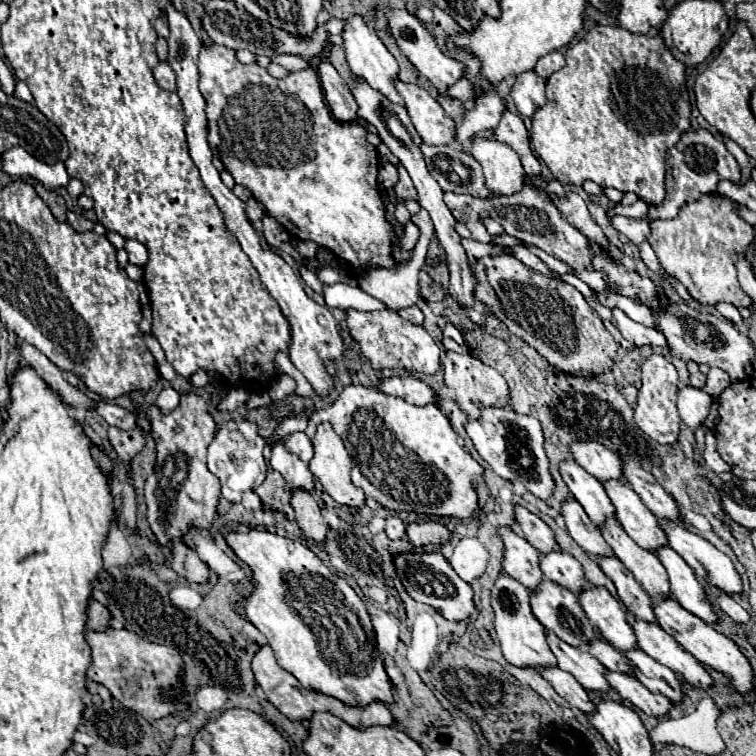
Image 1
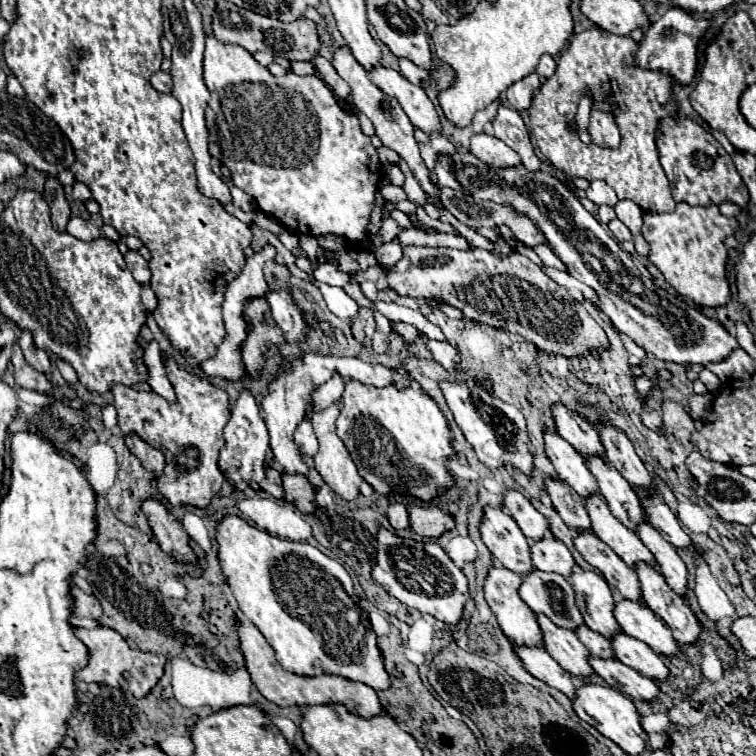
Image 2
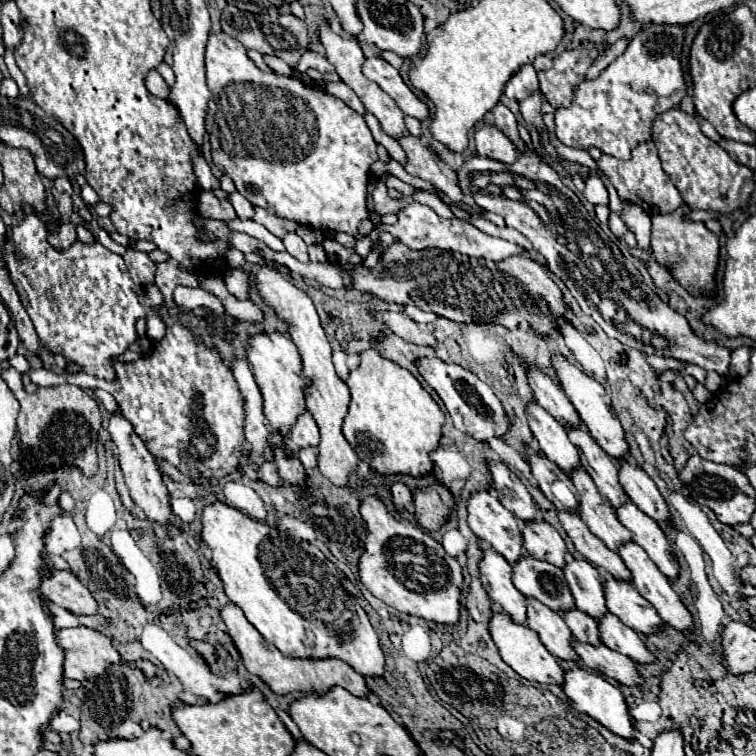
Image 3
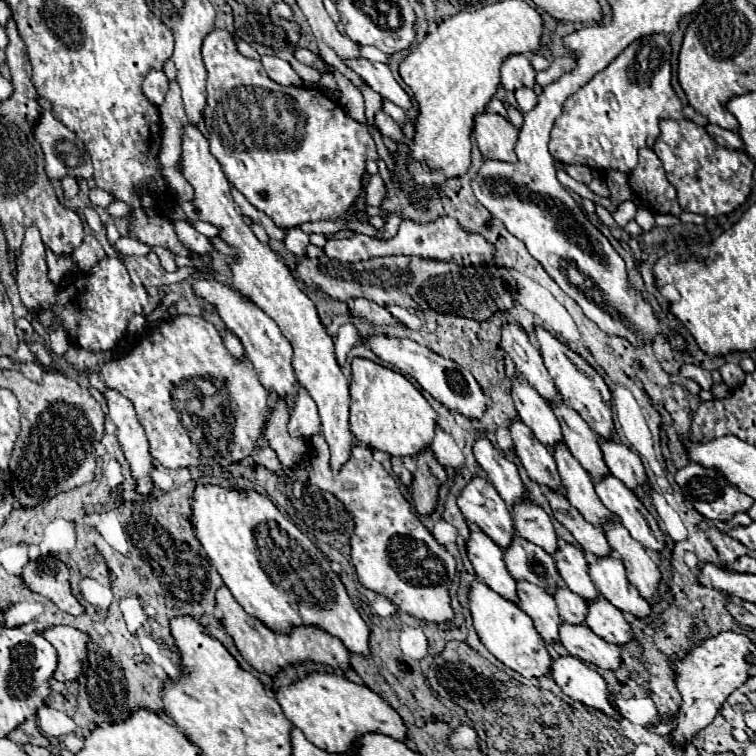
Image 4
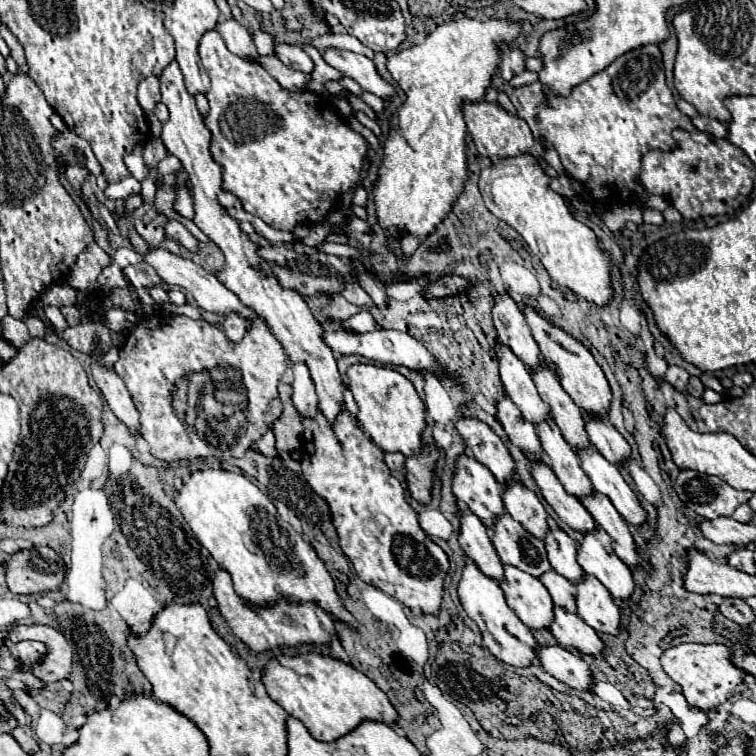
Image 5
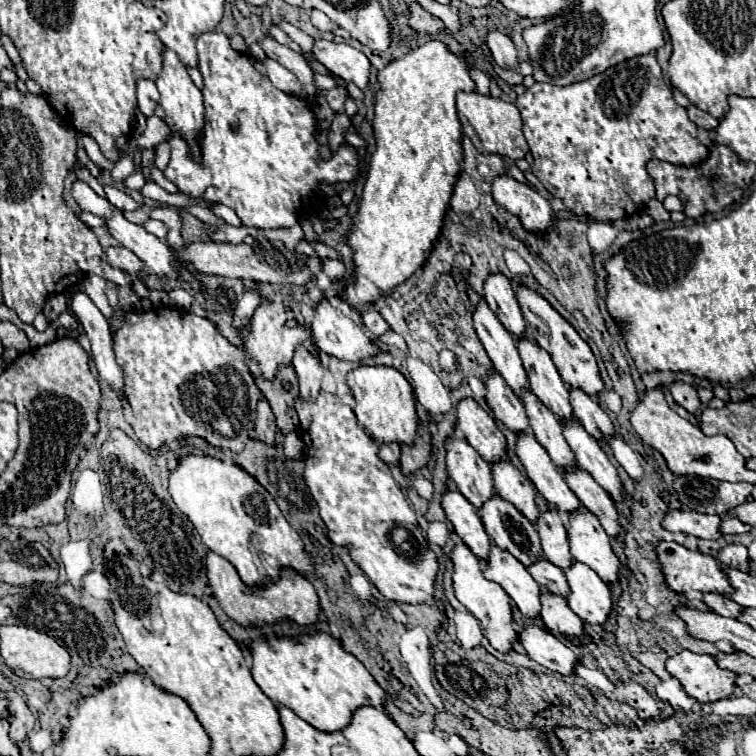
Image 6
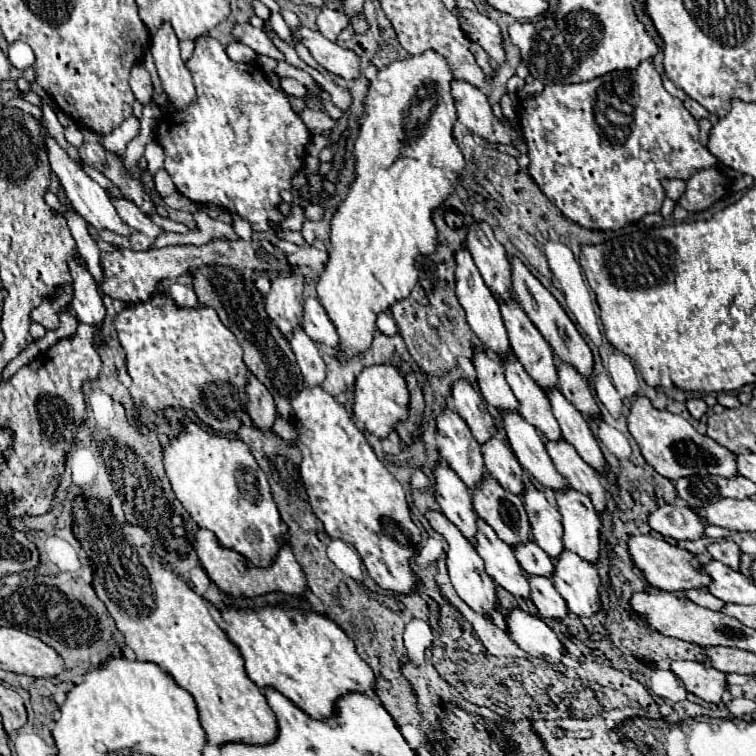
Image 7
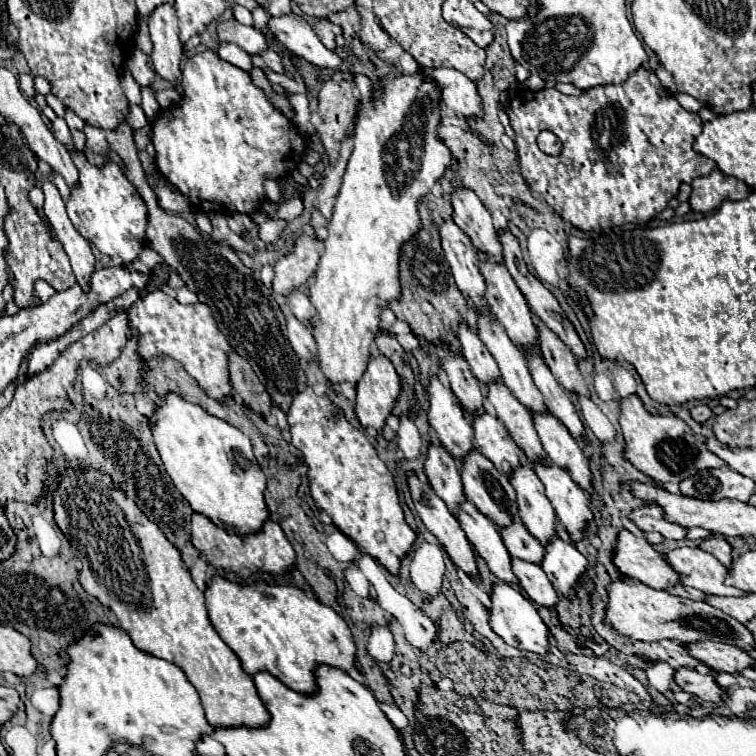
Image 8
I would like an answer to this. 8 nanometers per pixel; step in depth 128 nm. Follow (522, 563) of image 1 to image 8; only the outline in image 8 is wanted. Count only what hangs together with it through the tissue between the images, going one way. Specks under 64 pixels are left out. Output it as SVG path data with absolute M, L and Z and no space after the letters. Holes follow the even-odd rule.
M430 376L430 408L428 420L436 430L444 448L456 458L474 448L474 430L472 430L472 416L464 412L460 400L454 396L450 388L446 388L438 376Z

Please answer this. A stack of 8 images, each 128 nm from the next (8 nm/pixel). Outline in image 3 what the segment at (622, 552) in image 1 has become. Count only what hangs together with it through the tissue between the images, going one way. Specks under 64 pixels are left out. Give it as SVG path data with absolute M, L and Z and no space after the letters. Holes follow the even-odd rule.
M574 468L568 472L568 476L580 494L578 512L582 516L582 520L588 524L588 528L600 540L604 540L604 544L614 552L618 550L618 546L622 542L632 540L632 534L620 524L620 520L616 518L616 512L608 504L608 500L604 500L600 496L600 492L596 490L596 484L588 476L588 472L584 468Z

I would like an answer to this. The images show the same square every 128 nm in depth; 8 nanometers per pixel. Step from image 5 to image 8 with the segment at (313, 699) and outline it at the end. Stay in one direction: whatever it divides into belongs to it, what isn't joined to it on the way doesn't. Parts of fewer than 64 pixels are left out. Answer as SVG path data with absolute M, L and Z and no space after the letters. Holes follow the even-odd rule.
M216 574L206 588L206 608L208 608L208 616L210 616L214 630L236 652L236 656L242 662L242 668L248 674L266 670L278 680L282 680L288 688L310 694L316 688L314 668L318 664L330 664L346 672L350 672L356 666L356 656L354 656L356 646L350 634L350 628L342 620L342 616L336 614L330 606L324 606L322 602L308 598L306 592L302 592L300 588L292 584L272 586L264 580L258 580L254 584L242 586L238 582L228 582L228 578Z

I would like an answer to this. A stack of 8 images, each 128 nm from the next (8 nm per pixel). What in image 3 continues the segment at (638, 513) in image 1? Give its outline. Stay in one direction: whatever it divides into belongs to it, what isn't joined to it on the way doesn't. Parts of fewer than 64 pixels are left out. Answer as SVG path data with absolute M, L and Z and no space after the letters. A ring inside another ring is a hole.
M566 426L570 442L578 448L580 466L592 476L598 492L616 508L628 500L620 482L616 462L592 440L586 428L582 426Z

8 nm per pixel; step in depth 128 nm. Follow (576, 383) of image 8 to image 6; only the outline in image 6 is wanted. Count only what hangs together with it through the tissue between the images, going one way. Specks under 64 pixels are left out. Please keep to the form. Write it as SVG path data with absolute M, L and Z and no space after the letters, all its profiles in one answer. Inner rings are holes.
M568 388L568 392L574 416L586 428L586 432L592 434L596 440L610 440L614 436L614 426L600 404L580 388Z

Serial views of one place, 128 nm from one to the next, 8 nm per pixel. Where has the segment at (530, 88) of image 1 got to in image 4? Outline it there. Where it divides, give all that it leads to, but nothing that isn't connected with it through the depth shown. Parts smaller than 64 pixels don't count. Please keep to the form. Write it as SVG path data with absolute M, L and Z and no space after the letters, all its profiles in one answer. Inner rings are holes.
M512 54L502 64L502 86L506 90L516 90L520 86L534 86L534 68L522 54Z

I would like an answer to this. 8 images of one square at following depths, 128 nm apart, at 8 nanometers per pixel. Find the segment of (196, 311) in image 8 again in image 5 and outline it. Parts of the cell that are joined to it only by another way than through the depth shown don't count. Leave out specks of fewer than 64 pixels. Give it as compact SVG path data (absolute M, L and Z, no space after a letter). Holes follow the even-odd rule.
M158 314L138 322L128 332L126 342L120 350L120 358L114 364L114 368L122 376L128 392L132 394L134 406L140 412L140 436L148 442L150 454L164 462L174 462L182 458L192 460L192 458L216 456L220 460L226 460L230 456L232 458L244 456L244 452L268 430L268 426L282 412L282 404L278 398L278 382L286 372L288 364L290 358L284 346L272 334L266 320L260 316L252 318L248 326L248 334L240 342L232 342L226 338L226 334L220 328L210 326L206 320L192 320L188 316L178 316L178 314ZM194 372L208 372L210 380L218 380L218 384L230 382L230 408L226 412L218 402L218 414L208 414L208 408L204 404L198 410L194 410L188 422L176 414L172 406L172 388L176 380L190 376Z

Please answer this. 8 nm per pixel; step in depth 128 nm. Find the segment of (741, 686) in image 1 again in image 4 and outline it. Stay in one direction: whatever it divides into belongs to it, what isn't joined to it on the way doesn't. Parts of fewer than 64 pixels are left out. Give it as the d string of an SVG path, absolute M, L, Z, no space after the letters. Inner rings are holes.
M612 518L602 524L606 540L610 548L622 558L626 566L628 580L636 584L640 596L648 602L656 600L656 588L660 582L660 570L654 558L644 550L640 542L636 542L630 532L620 524L618 518Z

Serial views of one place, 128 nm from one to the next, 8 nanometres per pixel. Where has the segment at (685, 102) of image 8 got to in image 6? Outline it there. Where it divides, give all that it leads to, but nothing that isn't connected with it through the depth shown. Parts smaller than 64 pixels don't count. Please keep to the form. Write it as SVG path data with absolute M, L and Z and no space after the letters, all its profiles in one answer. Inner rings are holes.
M688 106L688 116L690 116L690 120L696 124L696 126L702 126L702 128L706 128L706 130L714 130L716 126L718 126L718 120L714 118L714 116L710 116L708 112L704 112L704 110L700 110L700 108L696 108L696 106Z

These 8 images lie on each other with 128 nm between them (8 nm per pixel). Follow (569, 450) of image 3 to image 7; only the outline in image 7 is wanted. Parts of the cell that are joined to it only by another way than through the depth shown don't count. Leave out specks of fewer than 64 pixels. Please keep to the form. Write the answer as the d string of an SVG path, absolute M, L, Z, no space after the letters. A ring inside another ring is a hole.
M460 248L458 252L454 252L454 262L456 262L456 296L458 296L458 302L462 304L462 308L466 310L466 320L468 320L470 328L492 352L506 358L506 352L510 350L510 342L508 342L506 328L504 328L504 322L502 322L494 294L484 284L478 268L474 264L474 258L466 248Z

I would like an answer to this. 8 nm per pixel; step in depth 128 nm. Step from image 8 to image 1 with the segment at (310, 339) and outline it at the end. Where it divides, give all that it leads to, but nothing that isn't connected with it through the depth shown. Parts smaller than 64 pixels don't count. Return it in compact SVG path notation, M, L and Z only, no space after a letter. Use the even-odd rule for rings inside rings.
M294 432L286 438L286 448L294 454L298 454L304 462L310 462L312 456L314 456L314 446L312 446L312 440L304 434L304 432Z

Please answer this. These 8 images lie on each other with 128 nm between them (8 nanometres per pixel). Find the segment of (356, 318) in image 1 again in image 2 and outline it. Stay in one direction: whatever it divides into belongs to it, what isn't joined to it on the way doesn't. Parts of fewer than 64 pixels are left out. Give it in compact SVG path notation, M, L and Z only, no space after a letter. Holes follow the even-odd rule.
M398 322L398 324L396 324L396 332L398 332L404 340L408 340L408 342L416 342L416 340L420 338L420 332L418 332L414 326L404 324L404 322Z

